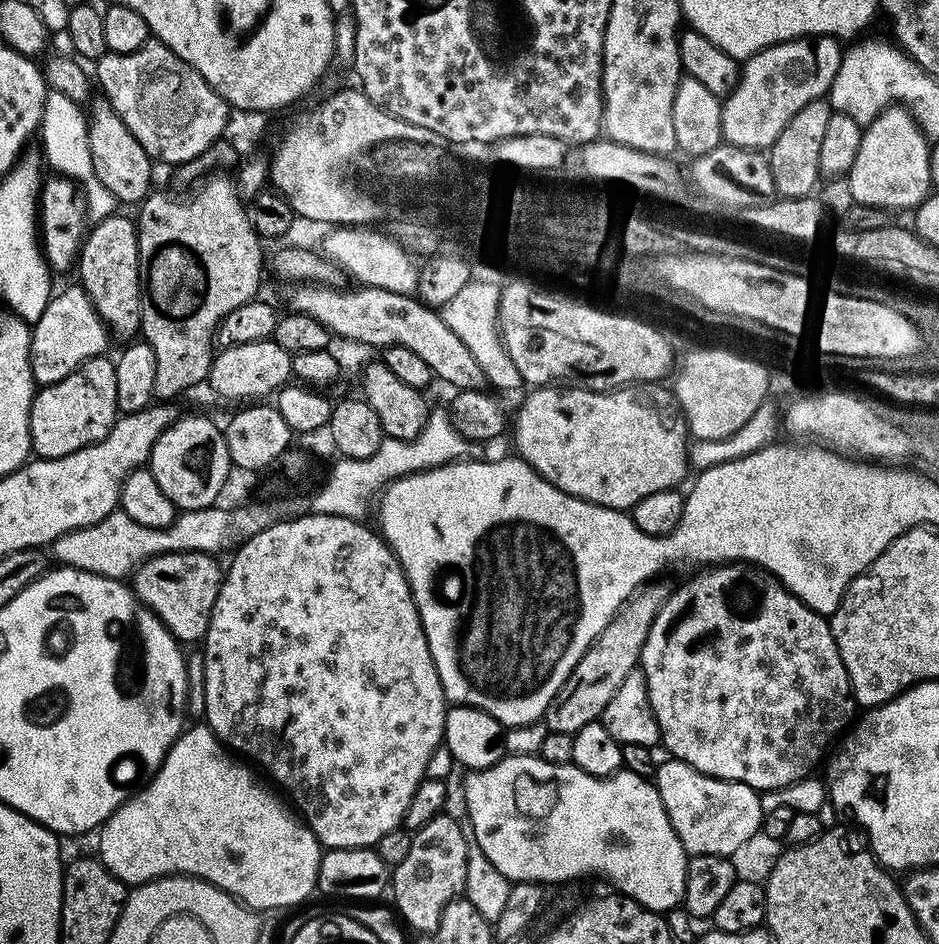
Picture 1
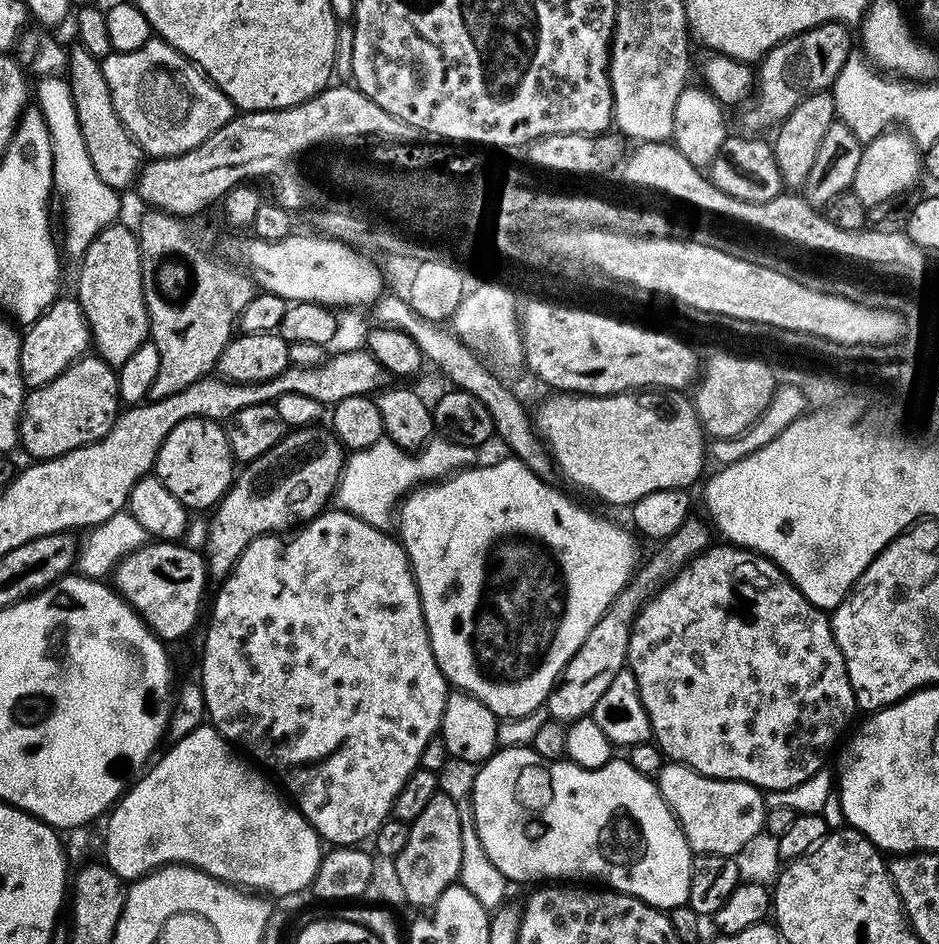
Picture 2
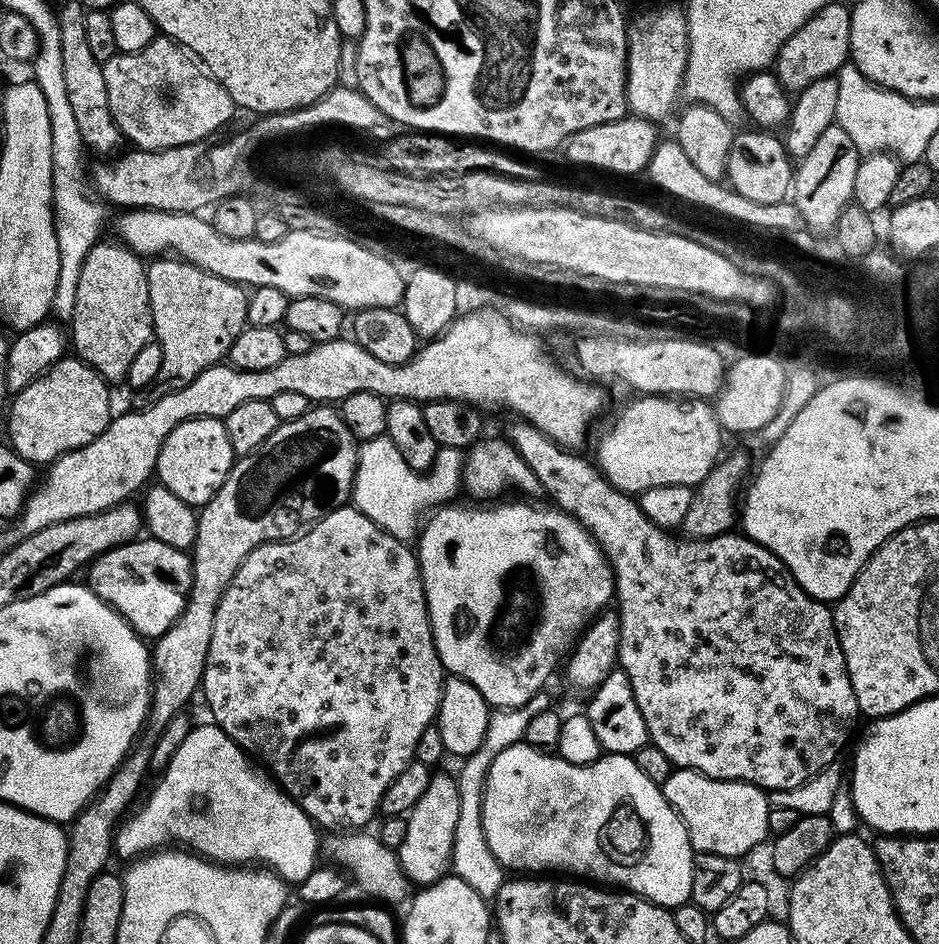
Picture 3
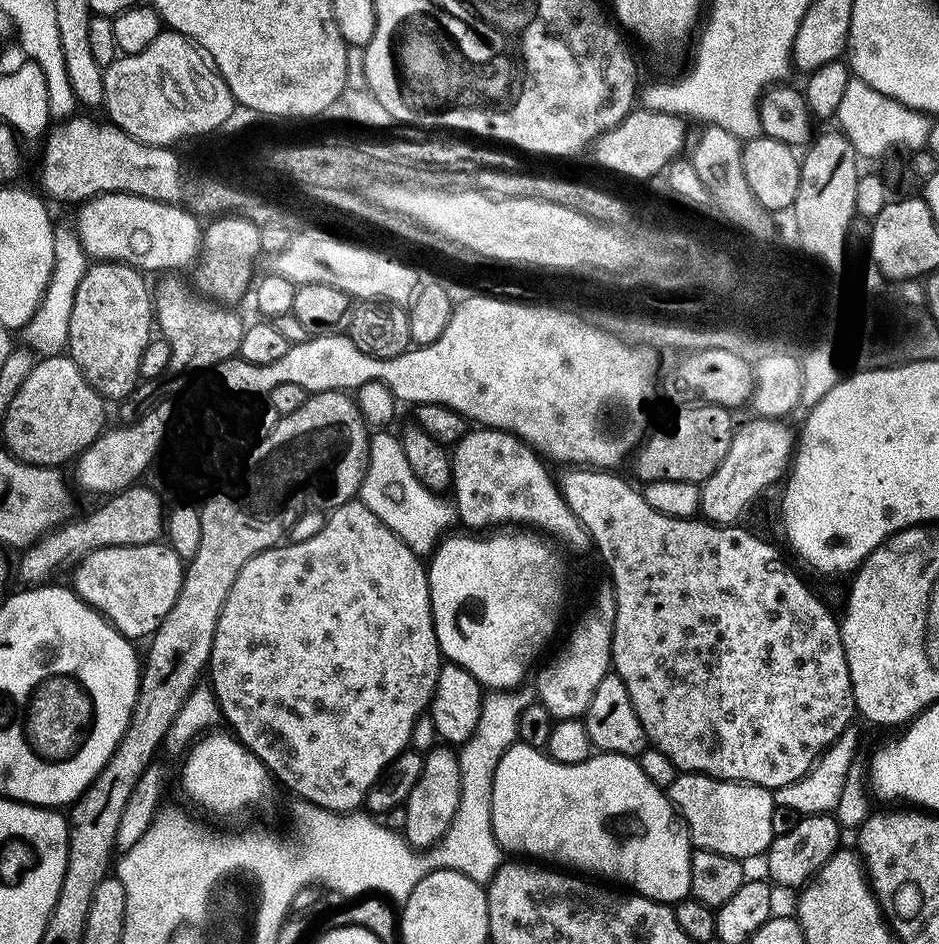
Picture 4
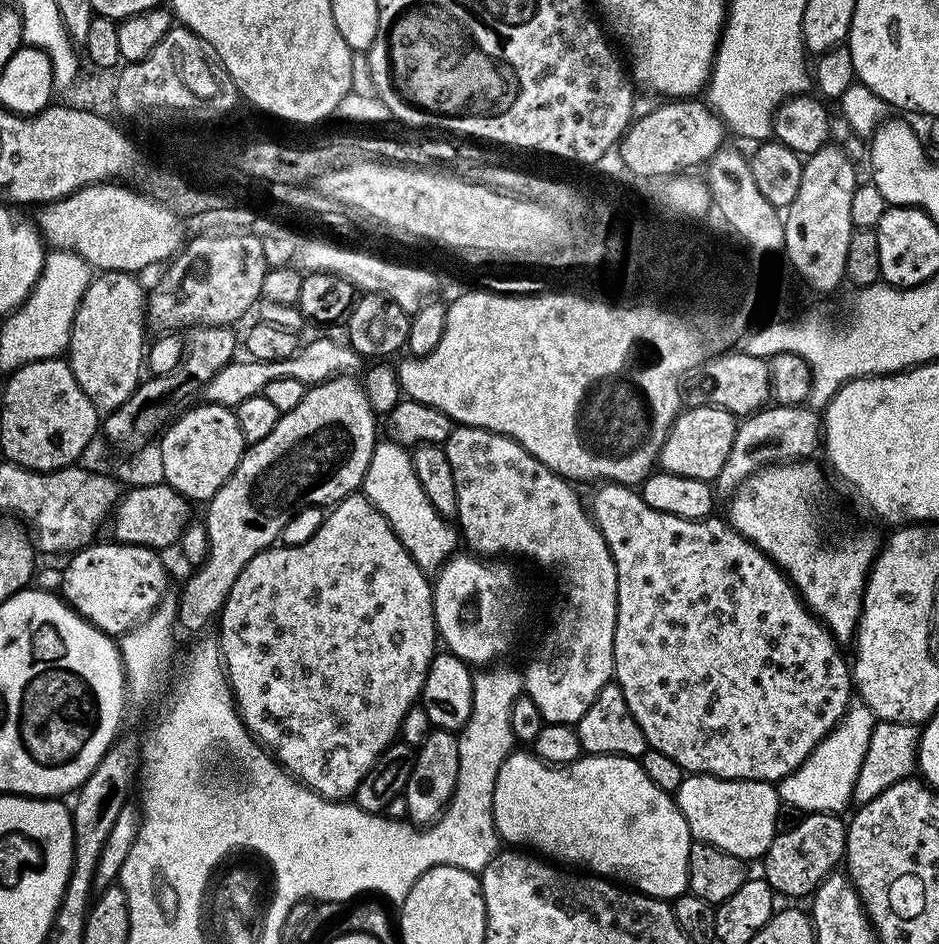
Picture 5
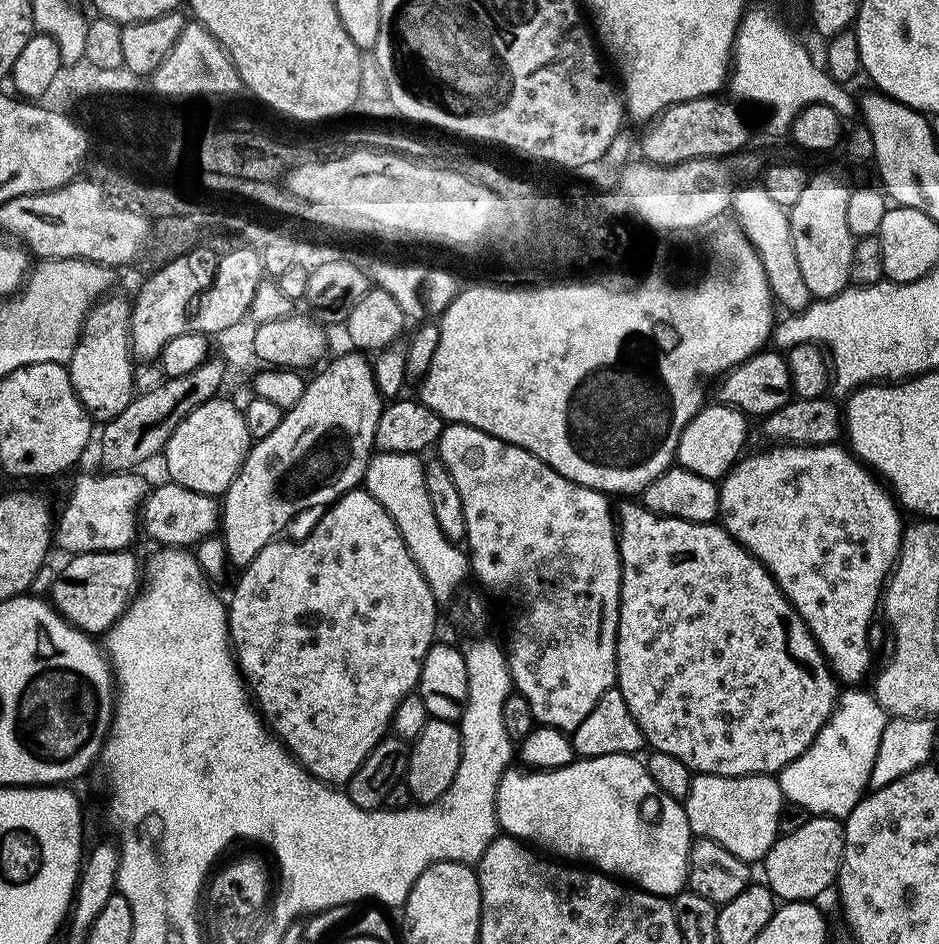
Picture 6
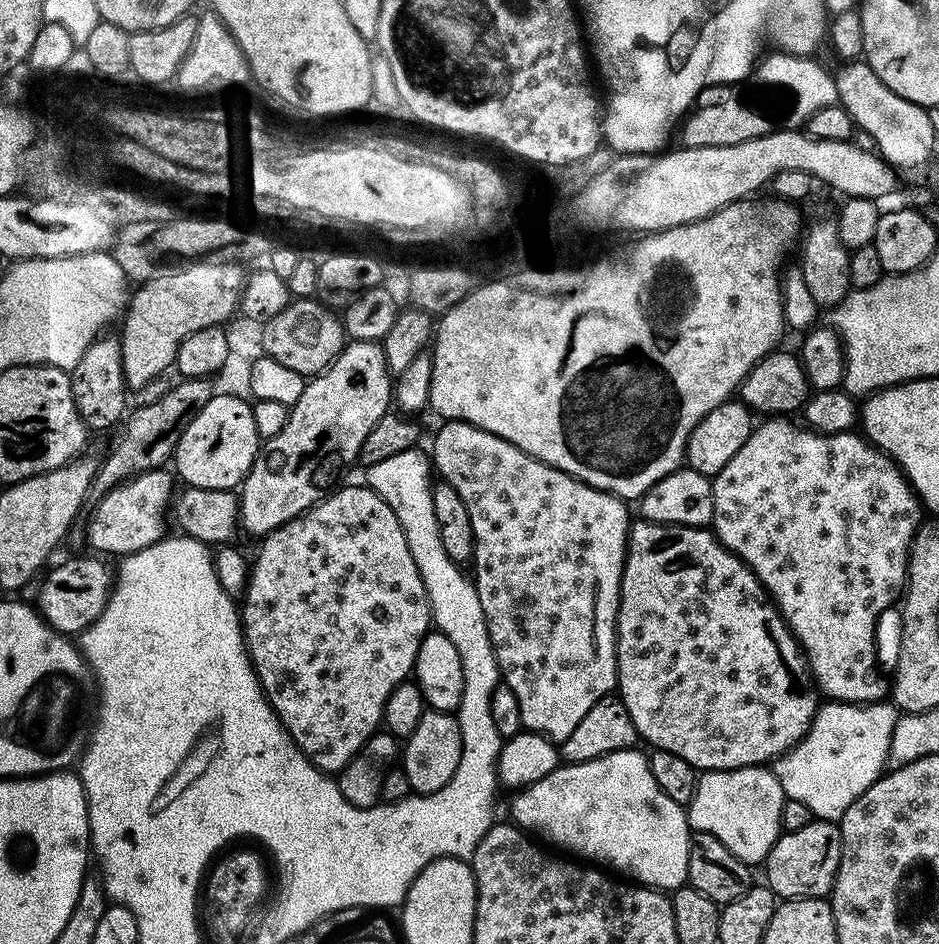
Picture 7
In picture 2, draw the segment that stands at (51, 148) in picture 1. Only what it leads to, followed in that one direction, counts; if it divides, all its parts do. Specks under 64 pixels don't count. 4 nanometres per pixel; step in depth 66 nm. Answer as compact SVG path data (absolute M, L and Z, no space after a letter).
M63 75L44 76L34 84L34 100L46 118L46 126L50 130L50 142L52 143L52 187L55 195L60 196L64 203L64 240L62 236L62 252L72 262L79 262L86 254L90 242L98 238L102 230L106 230L111 224L117 223L120 216L120 196L117 189L106 186L102 178L94 171L90 162L90 154L86 150L86 142L82 142L82 130L78 126L78 114L74 114L74 102L70 94L70 86Z

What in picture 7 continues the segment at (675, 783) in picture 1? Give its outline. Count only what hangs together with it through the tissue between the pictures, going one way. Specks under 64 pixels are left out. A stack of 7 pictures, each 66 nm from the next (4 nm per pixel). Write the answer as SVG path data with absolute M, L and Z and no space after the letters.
M767 767L739 768L729 772L706 772L697 779L696 793L686 806L686 815L692 832L714 834L714 838L718 838L718 842L722 842L722 846L726 846L730 854L734 854L749 866L760 866L770 854L774 842L782 835L780 815L785 799L775 771Z

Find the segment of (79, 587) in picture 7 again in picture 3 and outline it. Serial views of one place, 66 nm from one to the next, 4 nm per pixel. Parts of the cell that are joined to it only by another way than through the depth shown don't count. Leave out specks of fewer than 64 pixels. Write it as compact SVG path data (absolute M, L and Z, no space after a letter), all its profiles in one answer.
M137 538L104 552L87 565L86 583L142 637L155 642L178 622L192 585L192 557L185 549Z

